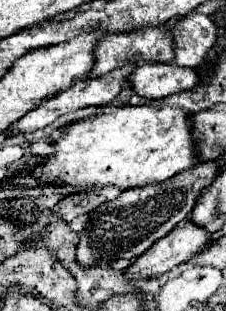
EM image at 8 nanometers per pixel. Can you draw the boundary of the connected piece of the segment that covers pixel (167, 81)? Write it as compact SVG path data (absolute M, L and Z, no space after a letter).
M145 63L133 69L133 73L129 75L129 85L139 97L151 101L197 87L199 75L195 73L195 69L183 69L163 63Z

